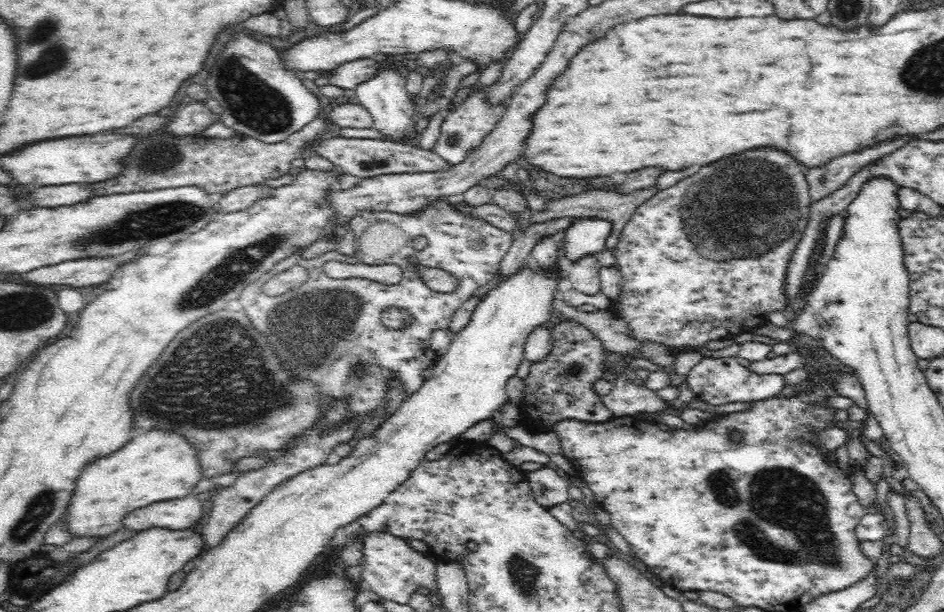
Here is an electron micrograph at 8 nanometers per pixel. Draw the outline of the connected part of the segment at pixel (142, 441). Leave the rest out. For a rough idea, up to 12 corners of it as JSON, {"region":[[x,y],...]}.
{"region":[[148,430],[72,480],[57,524],[107,536],[132,510],[190,494],[196,450]]}

